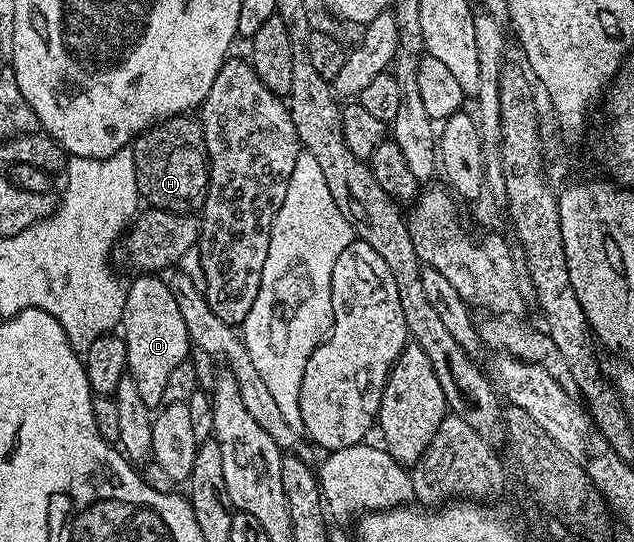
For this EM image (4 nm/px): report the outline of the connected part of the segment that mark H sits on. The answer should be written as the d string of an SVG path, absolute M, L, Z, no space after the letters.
M196 116L167 117L150 125L145 132L137 134L131 148L137 191L146 206L168 213L188 214L204 206L205 194L209 191L209 156L205 150L203 127Z

